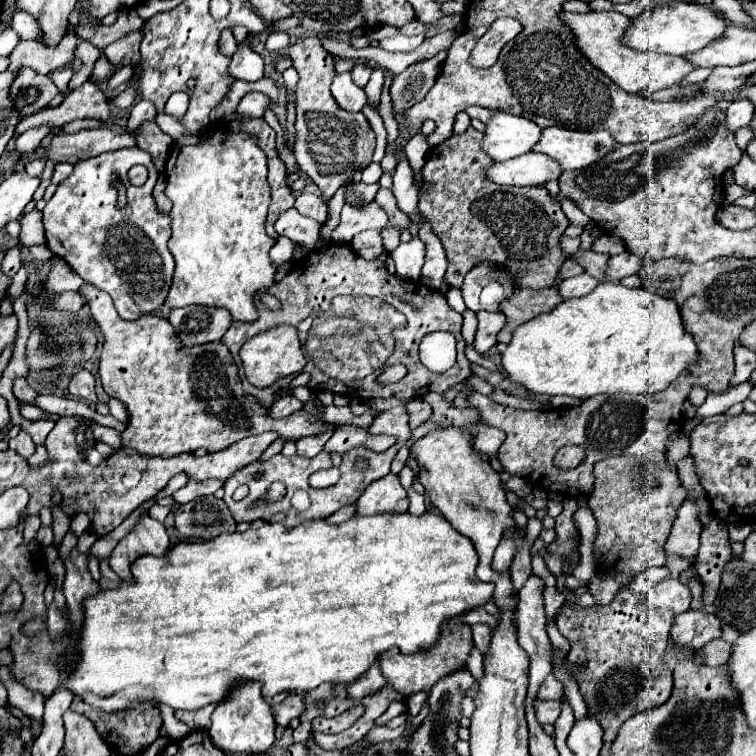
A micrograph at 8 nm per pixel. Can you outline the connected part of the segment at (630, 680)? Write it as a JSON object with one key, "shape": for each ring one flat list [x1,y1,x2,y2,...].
{"shape":[[679,555,666,556,665,566,670,569,670,579,662,581,660,585,656,585,654,589,650,589,644,595,638,595,634,591,630,591,628,587,618,589,618,593,614,595,614,599,600,607,578,607,576,605,576,595,572,589,564,587,564,575,560,573,556,577,556,587,560,593,566,595,564,605,560,607,560,613,556,617,556,625,560,629,560,633,570,639,570,653,568,653,568,663,572,667,576,667,572,671,572,677,576,679,580,693,588,705,588,711,592,715,596,715,596,721,600,723,600,727,604,729,604,741,614,741,618,735,620,725,636,715,642,713,644,709,654,709,658,705,662,705,664,701,668,701,670,693,672,693,672,669,664,663,664,653,666,653,666,643,668,643,668,633,672,629,672,621,676,617,676,613,684,613,690,609,690,591,686,585,682,585,679,581,679,575,690,565,688,559]]}

